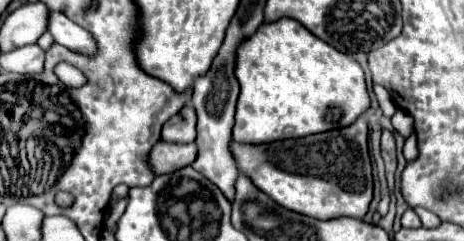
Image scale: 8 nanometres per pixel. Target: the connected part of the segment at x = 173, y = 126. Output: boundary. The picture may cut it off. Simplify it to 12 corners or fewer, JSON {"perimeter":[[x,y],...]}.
{"perimeter":[[189,103],[161,129],[161,141],[193,143],[195,111]]}

